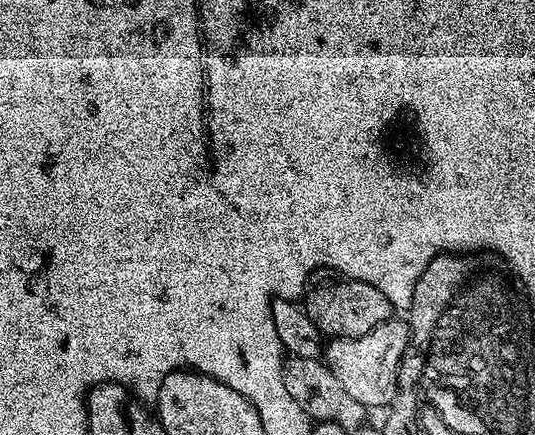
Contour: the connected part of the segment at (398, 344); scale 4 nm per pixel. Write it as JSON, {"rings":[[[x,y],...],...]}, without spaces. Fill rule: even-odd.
{"rings":[[[394,318],[375,326],[359,338],[333,338],[328,341],[323,352],[323,359],[328,364],[331,374],[339,378],[343,390],[362,404],[366,410],[381,408],[385,410],[397,397],[401,360],[409,348],[409,326],[404,319]]]}

